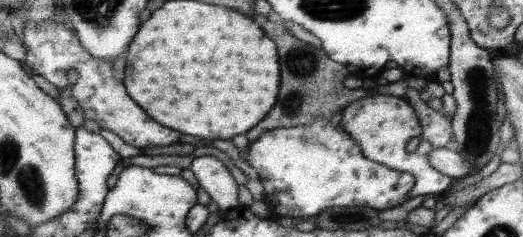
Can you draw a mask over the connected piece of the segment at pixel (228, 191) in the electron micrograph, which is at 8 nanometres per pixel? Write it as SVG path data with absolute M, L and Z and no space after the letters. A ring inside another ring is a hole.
M203 155L193 161L190 169L224 213L240 206L240 185L220 158Z

